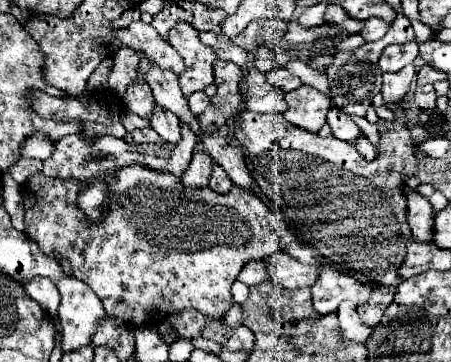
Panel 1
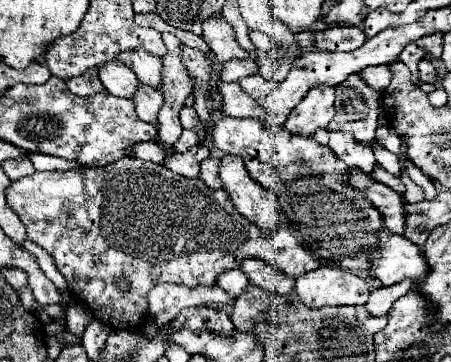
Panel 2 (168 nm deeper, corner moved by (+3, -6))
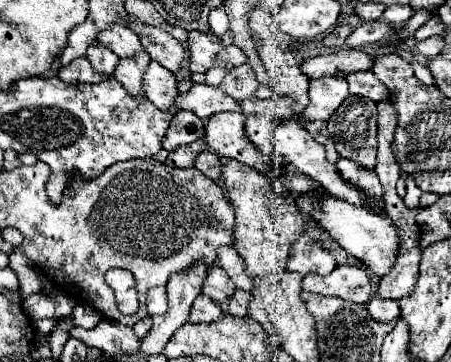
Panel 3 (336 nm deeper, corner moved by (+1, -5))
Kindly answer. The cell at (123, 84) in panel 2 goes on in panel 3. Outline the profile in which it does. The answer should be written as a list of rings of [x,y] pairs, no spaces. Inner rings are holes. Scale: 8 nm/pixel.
[[[103,45],[89,47],[87,59],[91,61],[95,71],[99,71],[99,73],[103,73],[107,77],[113,77],[115,67],[119,65],[119,57],[113,51],[107,51],[107,47],[103,47]]]

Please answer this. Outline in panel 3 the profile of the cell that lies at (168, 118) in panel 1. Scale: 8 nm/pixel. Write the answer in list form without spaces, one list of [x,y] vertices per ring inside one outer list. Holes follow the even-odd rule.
[[[143,51],[143,55],[137,55],[135,59],[121,59],[119,69],[115,69],[115,79],[125,87],[125,91],[131,97],[143,99],[145,91],[143,91],[143,75],[147,65],[151,63],[149,53]]]

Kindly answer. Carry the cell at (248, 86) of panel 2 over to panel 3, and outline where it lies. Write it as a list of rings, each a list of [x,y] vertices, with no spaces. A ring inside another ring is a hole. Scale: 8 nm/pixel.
[[[239,65],[225,75],[225,79],[219,87],[223,91],[227,91],[227,95],[231,95],[235,101],[241,103],[243,99],[249,99],[257,91],[259,83],[249,65]]]

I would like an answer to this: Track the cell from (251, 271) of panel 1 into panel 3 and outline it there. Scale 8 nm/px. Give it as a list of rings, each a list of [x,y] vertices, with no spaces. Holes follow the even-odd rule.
[[[213,267],[213,269],[207,271],[207,279],[205,279],[205,285],[203,285],[203,293],[207,297],[211,297],[213,301],[223,303],[225,299],[229,299],[235,293],[235,289],[237,287],[229,279],[227,271],[221,271],[221,267]]]

